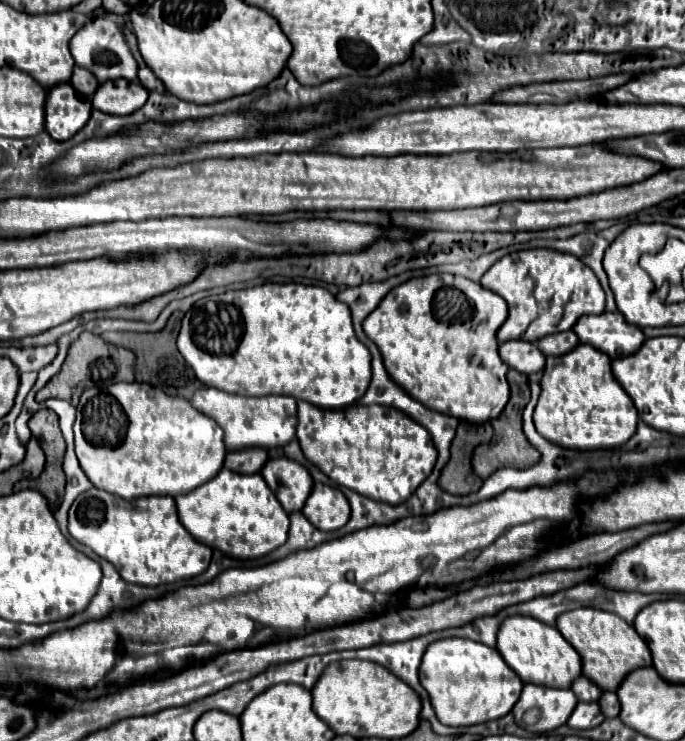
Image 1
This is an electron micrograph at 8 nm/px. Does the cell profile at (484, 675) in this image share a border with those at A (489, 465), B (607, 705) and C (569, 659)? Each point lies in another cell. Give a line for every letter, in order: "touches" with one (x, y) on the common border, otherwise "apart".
A: apart
B: apart
C: touches (509, 666)

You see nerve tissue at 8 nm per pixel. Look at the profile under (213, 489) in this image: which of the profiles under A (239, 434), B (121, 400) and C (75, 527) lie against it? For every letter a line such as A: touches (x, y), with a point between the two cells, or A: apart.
A: apart
B: touches (200, 484)
C: touches (188, 530)

